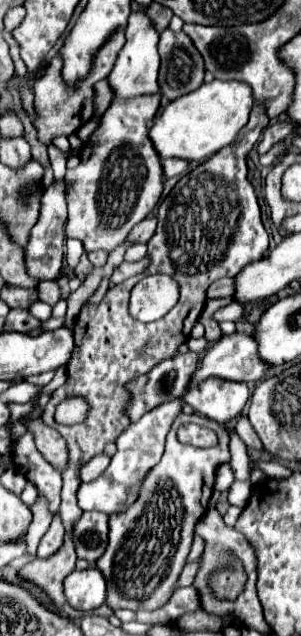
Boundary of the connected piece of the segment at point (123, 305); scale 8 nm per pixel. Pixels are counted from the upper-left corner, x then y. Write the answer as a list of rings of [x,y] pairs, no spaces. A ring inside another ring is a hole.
[[[255,104],[247,126],[243,126],[243,130],[239,132],[239,138],[235,138],[231,146],[225,146],[223,150],[219,150],[219,154],[213,154],[207,162],[185,174],[159,204],[157,230],[147,242],[149,266],[145,268],[145,274],[169,274],[179,284],[179,302],[161,320],[143,324],[129,314],[129,294],[133,284],[137,282],[129,278],[109,290],[99,304],[85,304],[75,320],[75,350],[71,362],[67,364],[67,382],[53,392],[49,404],[43,408],[41,414],[43,422],[55,428],[65,438],[69,450],[69,462],[63,470],[63,490],[59,506],[59,514],[67,530],[65,544],[51,558],[35,558],[19,570],[19,578],[41,588],[59,610],[65,604],[63,580],[75,570],[77,560],[69,532],[73,528],[73,522],[83,512],[77,506],[75,498],[81,484],[79,468],[89,458],[103,452],[103,446],[107,442],[113,442],[129,426],[131,420],[127,416],[127,406],[131,404],[131,392],[127,390],[127,384],[151,372],[151,368],[159,362],[173,358],[179,346],[187,342],[191,328],[201,316],[201,310],[205,306],[205,290],[211,282],[225,276],[235,276],[245,264],[263,258],[269,248],[269,234],[261,222],[261,208],[255,190],[247,180],[245,162],[247,152],[259,140],[259,134],[267,124],[269,118],[265,116],[265,108],[261,104]],[[67,396],[85,396],[91,404],[91,412],[83,424],[59,426],[53,420],[55,406]]]

